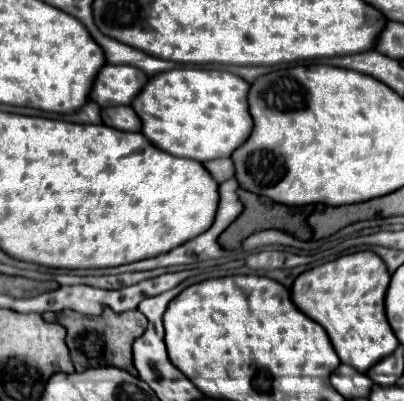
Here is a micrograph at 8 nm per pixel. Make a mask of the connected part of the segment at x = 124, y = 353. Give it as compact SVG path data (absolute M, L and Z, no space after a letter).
M134 309L120 315L110 311L100 317L88 317L76 311L60 311L60 313L44 313L42 317L46 321L56 321L66 327L68 331L66 345L70 349L76 371L82 371L86 367L98 367L98 365L114 365L132 375L138 375L138 371L132 365L132 343L146 331L146 317L140 311Z

